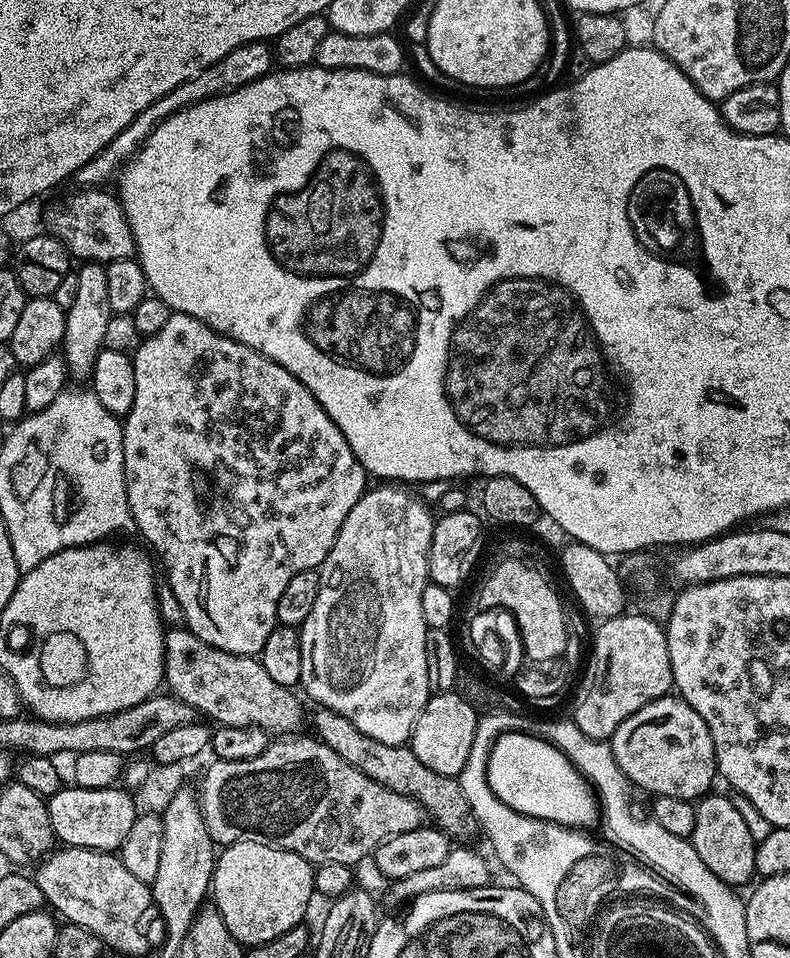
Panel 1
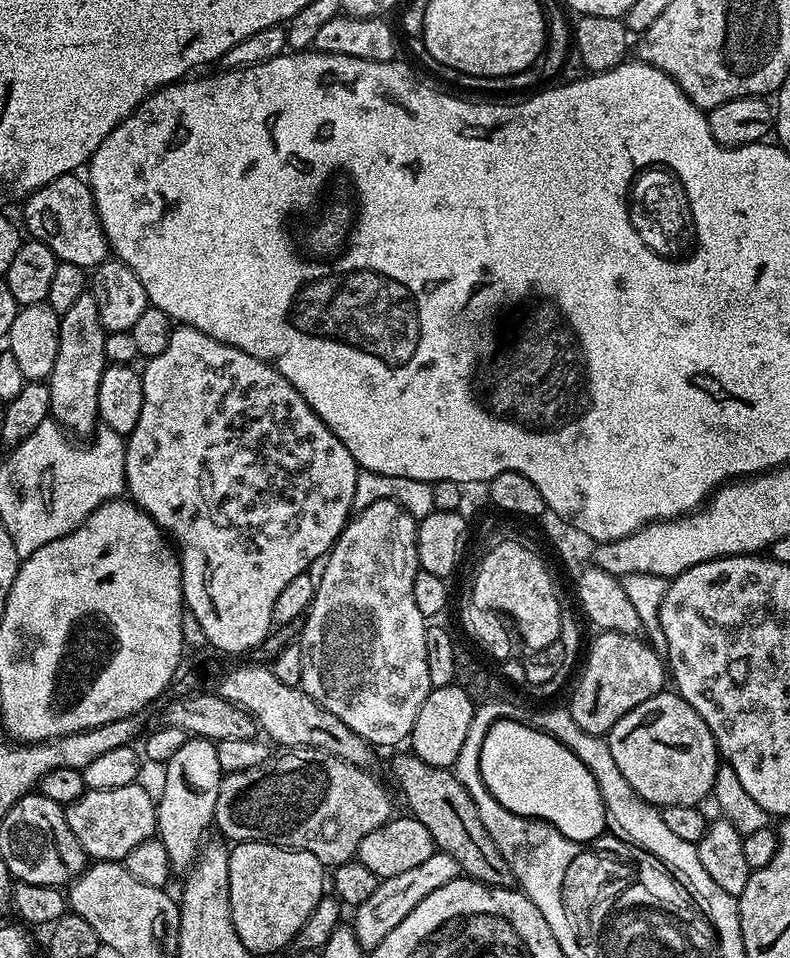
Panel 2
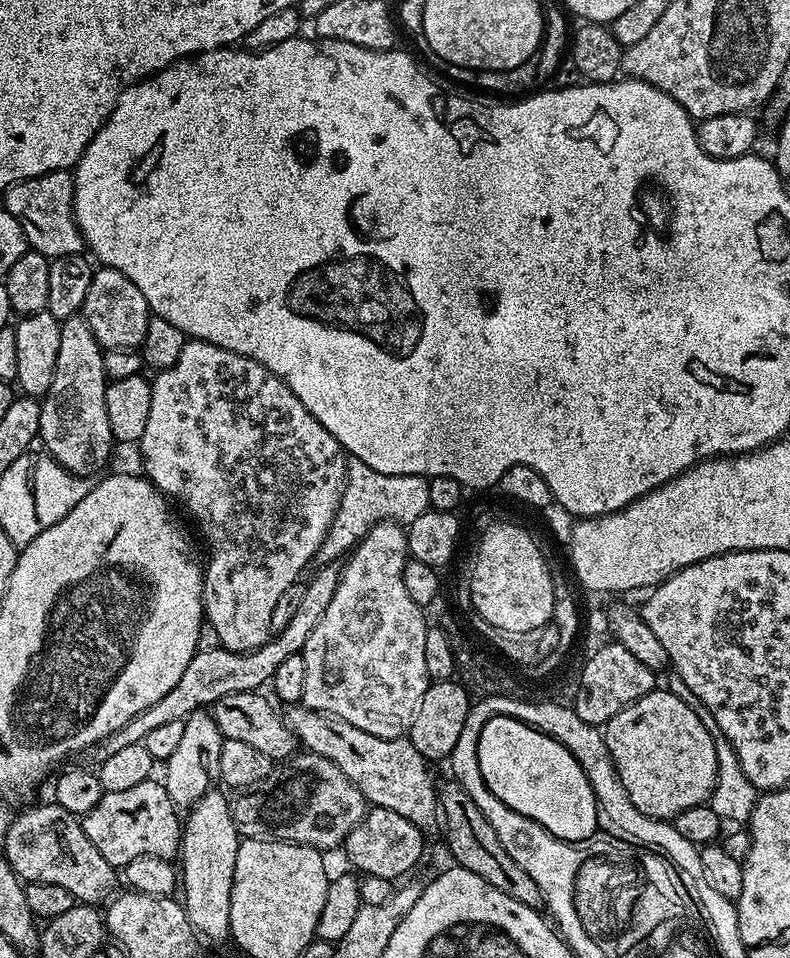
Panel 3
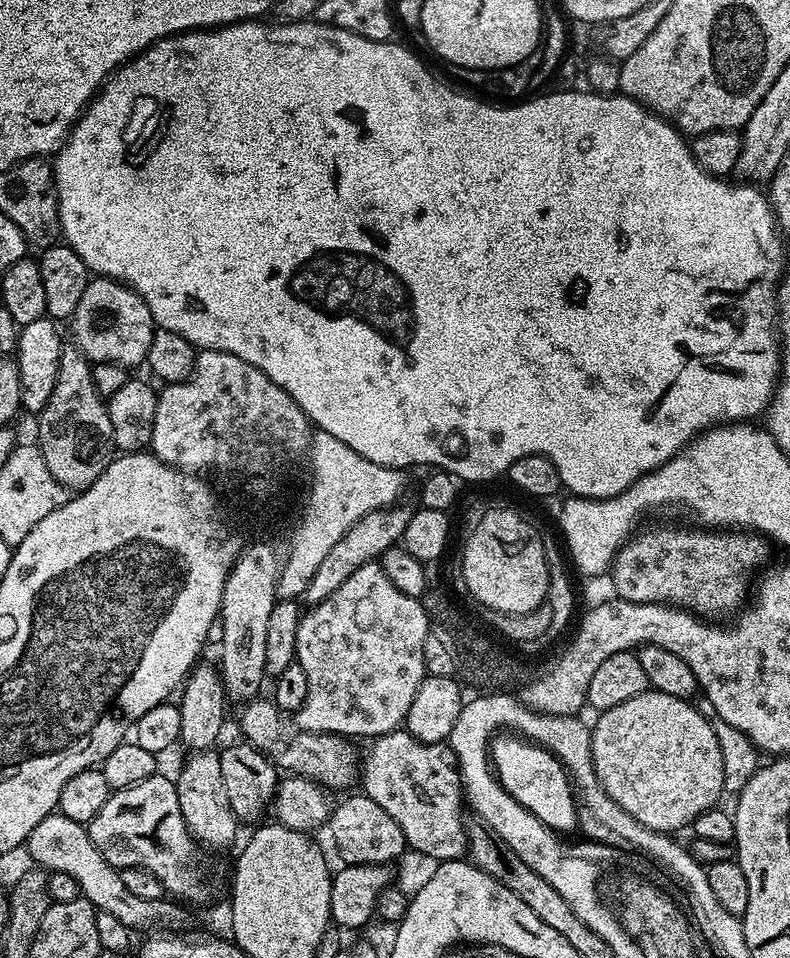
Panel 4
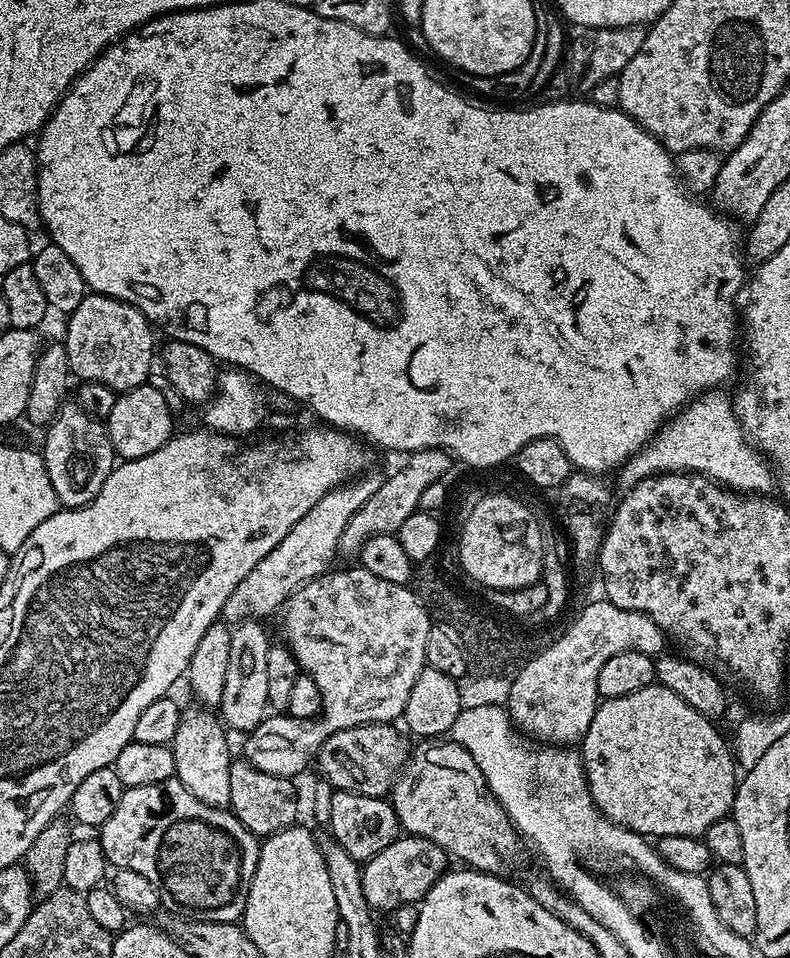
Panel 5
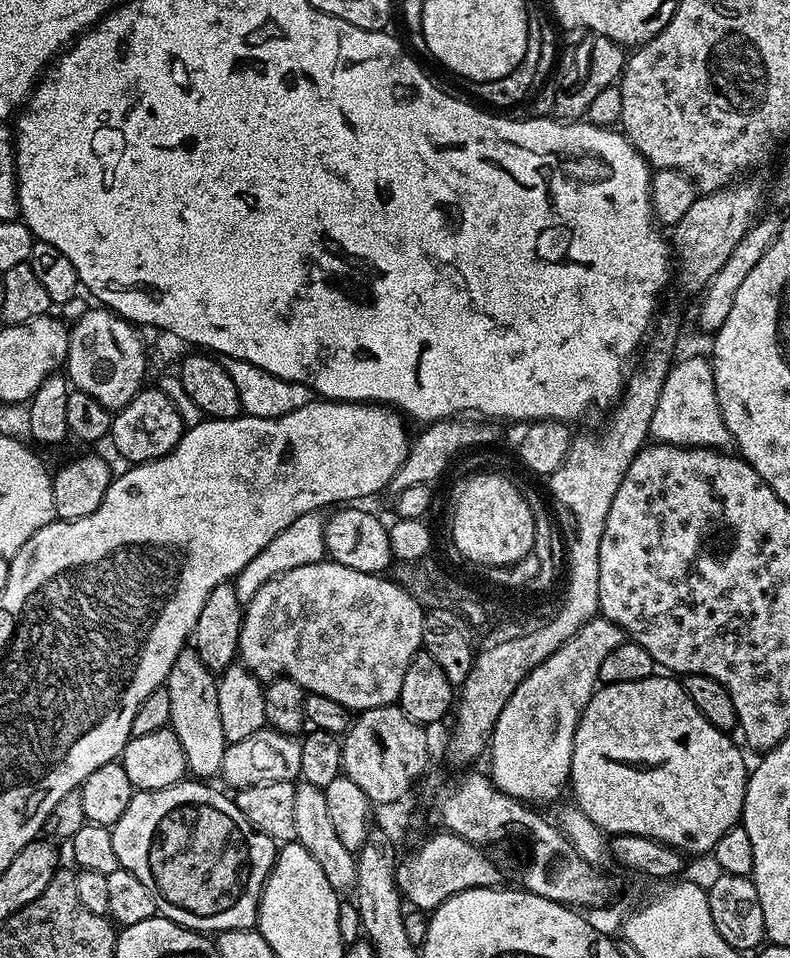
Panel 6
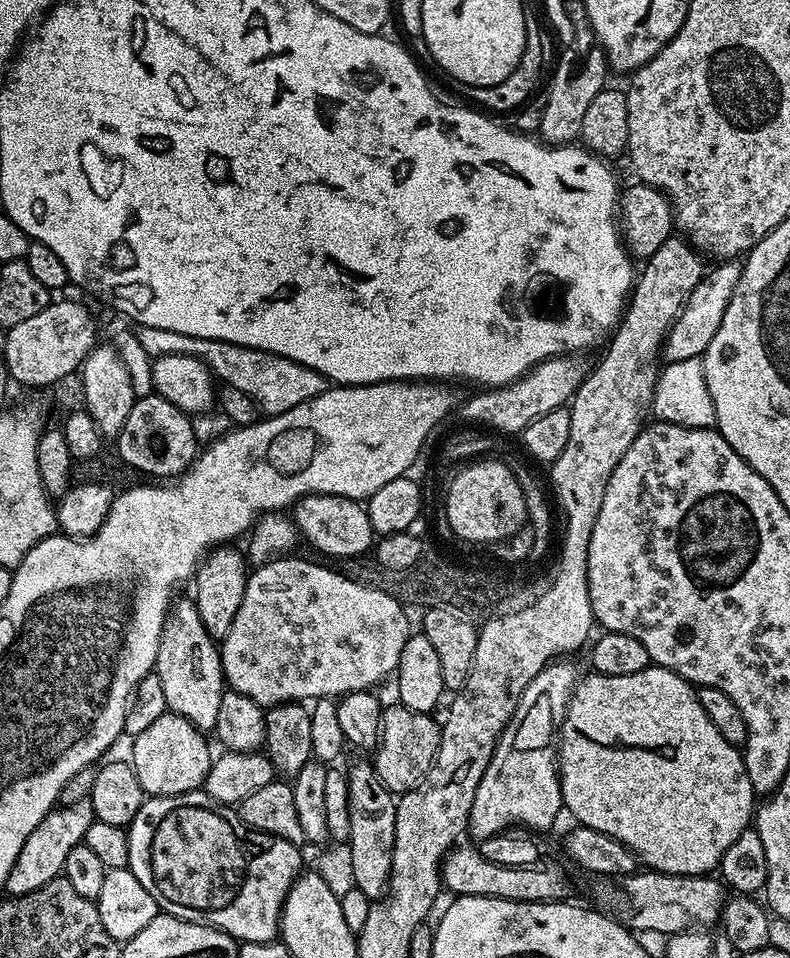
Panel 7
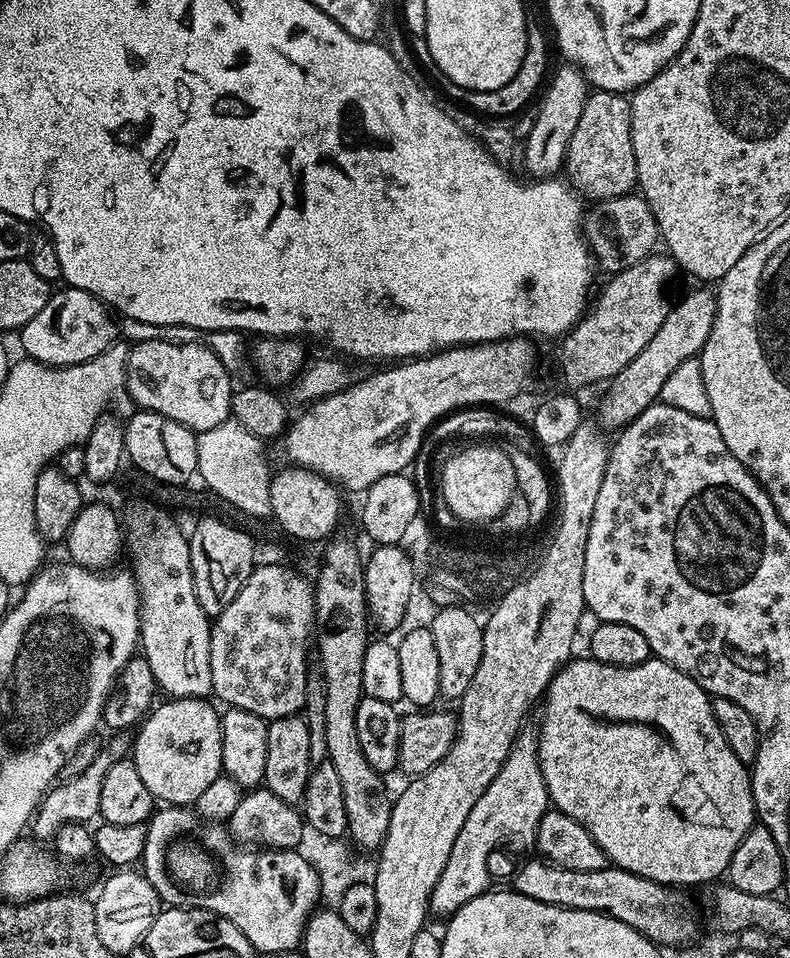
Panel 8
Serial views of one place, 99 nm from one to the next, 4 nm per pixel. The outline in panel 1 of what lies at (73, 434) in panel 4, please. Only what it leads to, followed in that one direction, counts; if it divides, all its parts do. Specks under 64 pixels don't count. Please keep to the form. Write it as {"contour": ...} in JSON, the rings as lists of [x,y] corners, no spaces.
{"contour":[[[84,262],[75,269],[78,278],[78,291],[74,297],[74,306],[64,313],[66,318],[66,334],[62,345],[62,355],[68,367],[69,377],[84,382],[91,377],[94,362],[106,338],[106,325],[114,313],[110,310],[110,293],[106,291],[110,285],[106,283],[106,270],[103,264]]]}

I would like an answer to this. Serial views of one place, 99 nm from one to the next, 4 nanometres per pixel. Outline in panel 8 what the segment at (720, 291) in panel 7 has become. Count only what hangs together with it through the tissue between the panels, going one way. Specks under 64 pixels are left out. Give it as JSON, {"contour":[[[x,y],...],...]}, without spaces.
{"contour":[[[707,287],[697,288],[700,288],[697,292],[682,297],[677,304],[675,301],[669,307],[666,322],[662,322],[658,334],[654,334],[654,338],[646,342],[646,350],[642,350],[642,354],[638,354],[638,358],[630,361],[603,389],[605,392],[600,400],[600,416],[604,419],[605,429],[619,430],[634,418],[638,418],[642,410],[659,401],[666,378],[670,378],[670,374],[674,374],[674,370],[678,370],[682,362],[699,357],[701,350],[706,346],[706,338],[710,338],[710,330],[714,326],[716,298],[711,291],[707,292],[704,289]]]}

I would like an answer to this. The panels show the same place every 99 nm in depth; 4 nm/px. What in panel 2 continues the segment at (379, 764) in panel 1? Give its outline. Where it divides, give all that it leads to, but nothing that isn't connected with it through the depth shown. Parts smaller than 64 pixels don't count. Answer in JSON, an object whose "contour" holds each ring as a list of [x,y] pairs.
{"contour":[[[405,750],[392,760],[392,776],[408,803],[407,811],[418,822],[422,822],[426,830],[430,830],[430,838],[436,843],[437,849],[450,854],[465,877],[494,888],[517,887],[506,858],[502,858],[502,850],[498,850],[494,838],[490,838],[490,830],[486,830],[478,814],[474,798],[470,798],[466,786],[453,769],[430,766],[417,758],[415,753]]]}

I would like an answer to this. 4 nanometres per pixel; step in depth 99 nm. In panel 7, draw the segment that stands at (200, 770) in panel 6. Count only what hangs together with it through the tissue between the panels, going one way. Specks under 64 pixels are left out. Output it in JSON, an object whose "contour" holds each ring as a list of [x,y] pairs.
{"contour":[[[177,599],[168,609],[162,634],[158,642],[154,674],[162,682],[162,694],[166,694],[167,711],[186,718],[200,731],[208,734],[218,722],[218,705],[226,691],[224,671],[220,662],[217,641],[202,626],[195,603]]]}

